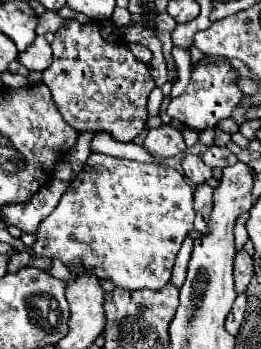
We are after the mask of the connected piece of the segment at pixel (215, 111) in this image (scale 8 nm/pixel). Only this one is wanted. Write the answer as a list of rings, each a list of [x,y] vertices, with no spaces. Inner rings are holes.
[[[199,62],[193,68],[193,76],[191,76],[191,82],[185,88],[185,92],[181,96],[169,100],[167,114],[173,120],[179,120],[183,126],[197,130],[197,132],[215,128],[219,120],[231,116],[233,108],[239,104],[239,100],[243,96],[243,92],[235,84],[237,78],[239,78],[239,74],[227,62]],[[225,104],[229,104],[229,106],[225,108]]]

